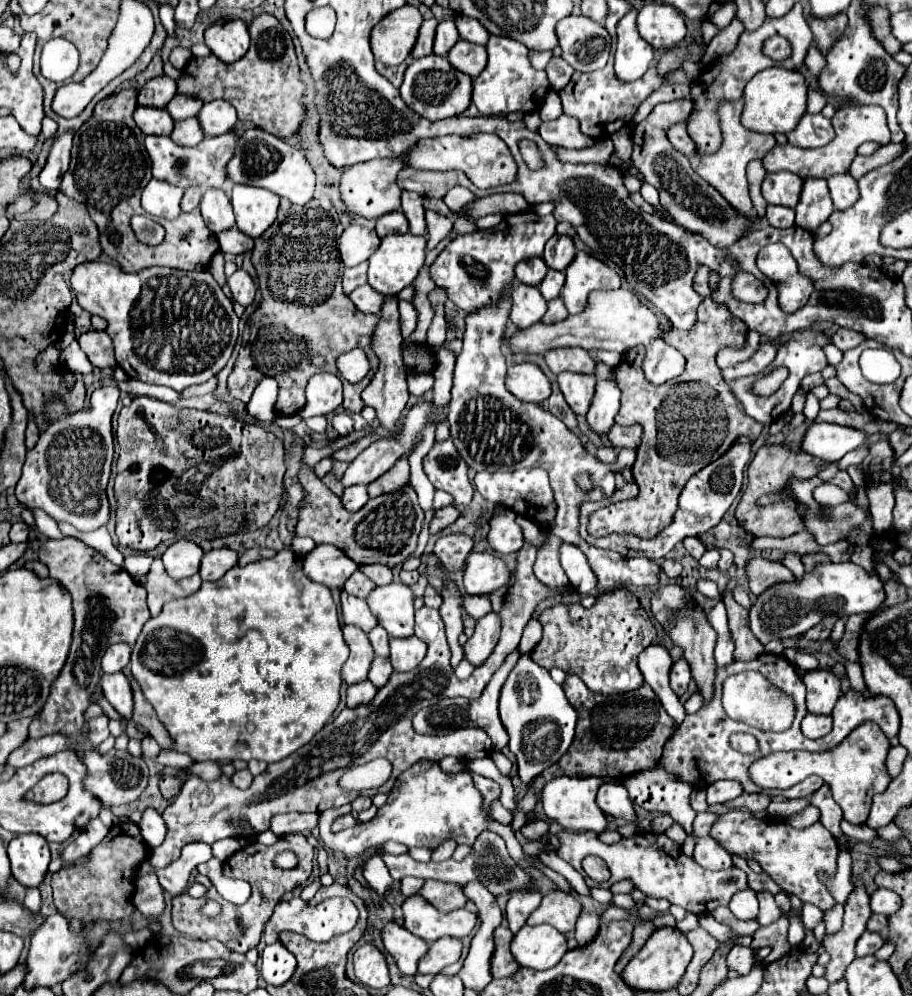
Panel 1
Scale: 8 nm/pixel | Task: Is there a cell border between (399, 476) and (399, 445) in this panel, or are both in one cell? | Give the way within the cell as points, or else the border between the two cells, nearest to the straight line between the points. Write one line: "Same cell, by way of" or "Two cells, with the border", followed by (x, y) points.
Two cells, with the border (367, 486), (369, 483), (379, 479), (379, 477), (382, 477), (387, 471), (390, 471), (391, 467), (402, 456), (407, 456)

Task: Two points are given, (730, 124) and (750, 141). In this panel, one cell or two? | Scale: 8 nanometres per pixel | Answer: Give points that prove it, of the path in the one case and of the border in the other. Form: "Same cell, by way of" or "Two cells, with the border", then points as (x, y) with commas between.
Same cell, by way of (742, 133)

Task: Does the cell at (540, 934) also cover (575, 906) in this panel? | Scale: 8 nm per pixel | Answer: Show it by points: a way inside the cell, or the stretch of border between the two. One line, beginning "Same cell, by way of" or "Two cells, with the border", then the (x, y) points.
Two cells, with the border (526, 924), (530, 926), (549, 924), (555, 927), (555, 929), (561, 931), (561, 933), (567, 935)

